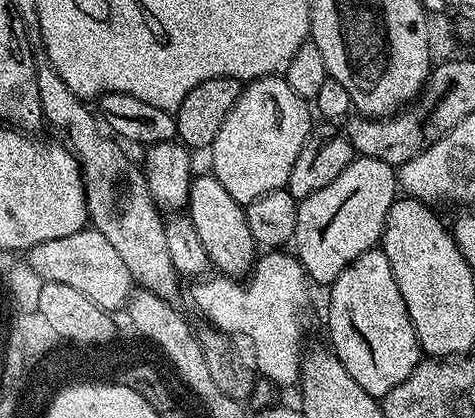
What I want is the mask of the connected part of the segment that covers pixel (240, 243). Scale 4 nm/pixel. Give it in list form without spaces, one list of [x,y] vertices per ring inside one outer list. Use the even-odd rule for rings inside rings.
[[[194,176],[189,188],[187,215],[191,223],[195,223],[195,231],[199,231],[199,239],[207,251],[210,266],[218,274],[241,279],[252,270],[259,256],[259,246],[251,235],[251,227],[247,227],[243,206],[227,195],[227,187],[223,187],[217,177]]]

